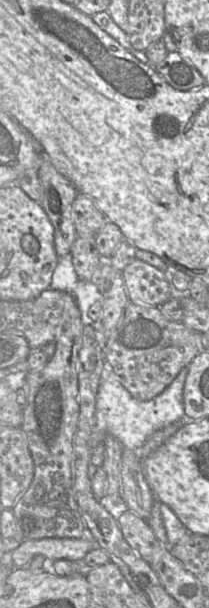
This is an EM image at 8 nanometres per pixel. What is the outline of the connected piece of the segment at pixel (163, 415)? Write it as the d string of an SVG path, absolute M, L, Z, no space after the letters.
M105 357L104 360L105 366L96 397L94 425L91 433L91 454L98 444L103 443L107 434L117 437L124 449L136 451L155 432L185 419L183 392L188 367L182 369L174 381L160 395L150 401L143 402L135 399L125 389L106 362Z

